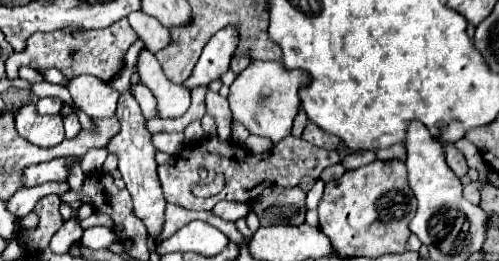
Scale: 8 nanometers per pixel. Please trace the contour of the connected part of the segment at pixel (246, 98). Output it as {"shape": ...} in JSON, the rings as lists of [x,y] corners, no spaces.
{"shape":[[[253,60],[243,72],[237,74],[229,88],[229,104],[233,118],[239,120],[251,134],[265,136],[277,144],[291,134],[293,120],[299,112],[299,86],[307,80],[301,70],[287,70],[281,62]]]}

